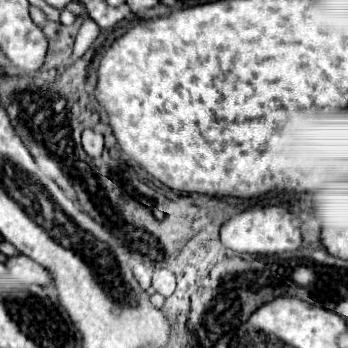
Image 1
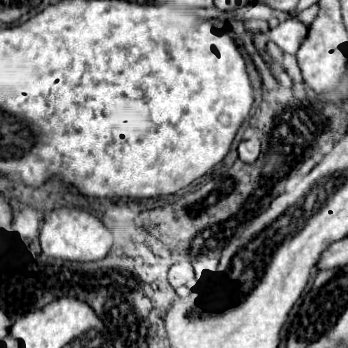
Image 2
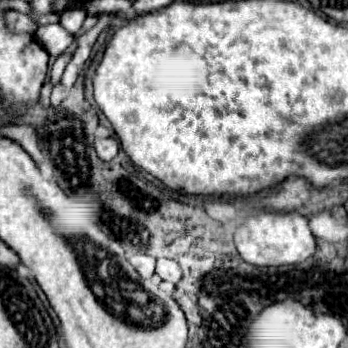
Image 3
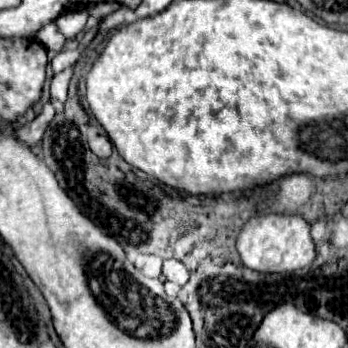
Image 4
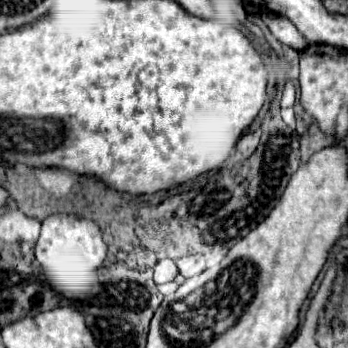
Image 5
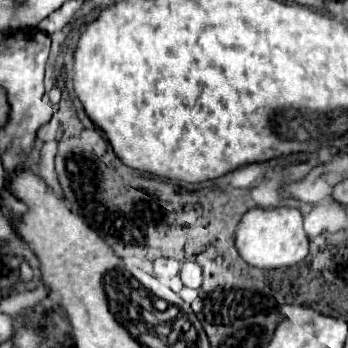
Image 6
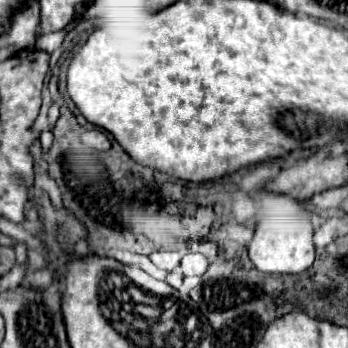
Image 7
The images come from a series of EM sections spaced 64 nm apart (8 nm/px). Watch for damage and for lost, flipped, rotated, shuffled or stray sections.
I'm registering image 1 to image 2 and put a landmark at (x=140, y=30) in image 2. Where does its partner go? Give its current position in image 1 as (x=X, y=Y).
(x=192, y=32)

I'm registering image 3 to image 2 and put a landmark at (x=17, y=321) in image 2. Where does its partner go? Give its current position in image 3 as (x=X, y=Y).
(x=337, y=321)

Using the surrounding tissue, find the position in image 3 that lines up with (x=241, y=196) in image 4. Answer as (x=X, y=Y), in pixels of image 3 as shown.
(x=239, y=196)

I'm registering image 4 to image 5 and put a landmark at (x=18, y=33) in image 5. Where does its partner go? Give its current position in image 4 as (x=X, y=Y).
(x=328, y=30)

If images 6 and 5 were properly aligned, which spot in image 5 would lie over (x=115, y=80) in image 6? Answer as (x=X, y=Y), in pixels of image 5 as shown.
(x=232, y=90)

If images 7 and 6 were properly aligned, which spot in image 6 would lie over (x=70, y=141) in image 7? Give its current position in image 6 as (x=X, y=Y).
(x=81, y=151)

